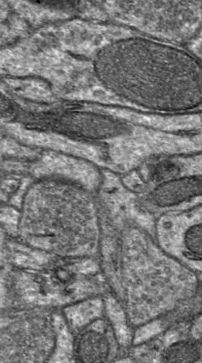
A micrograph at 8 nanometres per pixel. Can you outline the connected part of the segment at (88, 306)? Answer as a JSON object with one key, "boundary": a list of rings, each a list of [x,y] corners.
{"boundary":[[[93,296],[61,308],[67,324],[73,334],[95,319],[105,316],[104,300],[102,296]]]}

